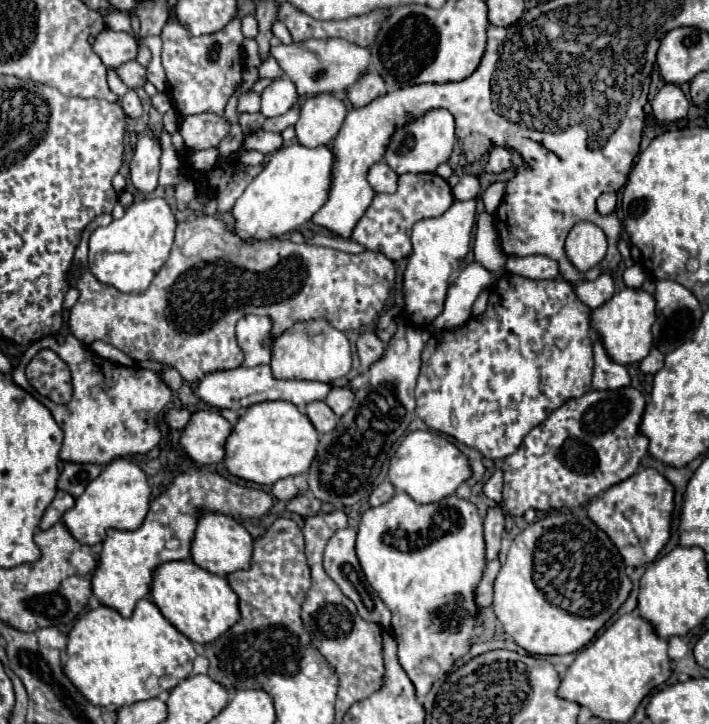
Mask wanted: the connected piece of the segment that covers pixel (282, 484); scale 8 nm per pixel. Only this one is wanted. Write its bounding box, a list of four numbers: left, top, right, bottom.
[272,478,298,502]

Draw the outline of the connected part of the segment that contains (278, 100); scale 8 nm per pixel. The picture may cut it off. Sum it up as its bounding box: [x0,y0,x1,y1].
[262,78,300,118]

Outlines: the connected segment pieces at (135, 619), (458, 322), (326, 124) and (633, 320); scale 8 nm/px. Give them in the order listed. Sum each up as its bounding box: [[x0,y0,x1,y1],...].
[[64,598,196,706],[434,262,496,330],[296,94,348,146],[592,288,656,364]]

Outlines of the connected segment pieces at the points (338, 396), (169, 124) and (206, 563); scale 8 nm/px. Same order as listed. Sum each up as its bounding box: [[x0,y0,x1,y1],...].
[[324,388,354,416],[164,108,180,134],[192,512,252,576]]

